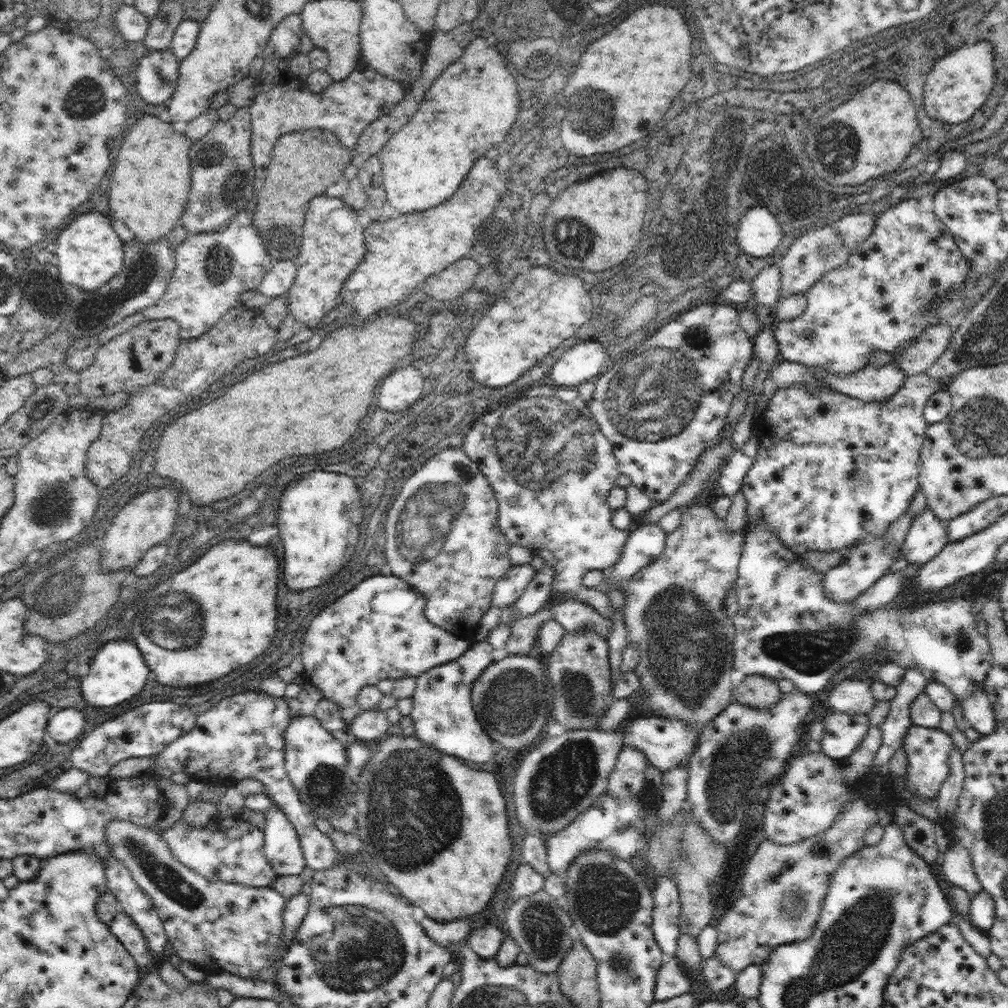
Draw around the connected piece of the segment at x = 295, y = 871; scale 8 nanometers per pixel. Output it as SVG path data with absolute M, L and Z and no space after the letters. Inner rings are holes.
M275 804L264 812L264 852L278 875L299 875L307 864L293 824Z

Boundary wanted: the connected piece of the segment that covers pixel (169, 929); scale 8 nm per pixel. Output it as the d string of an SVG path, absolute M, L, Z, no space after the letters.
M112 821L106 830L112 856L128 867L136 884L151 898L153 905L162 919L166 931L169 948L177 952L181 960L212 964L220 968L220 972L232 972L240 978L276 982L283 965L286 950L281 950L283 943L283 912L286 908L285 898L270 887L256 887L242 883L204 878L195 870L189 869L172 854L168 844L162 838L162 830L158 822L152 828L140 828L133 822Z

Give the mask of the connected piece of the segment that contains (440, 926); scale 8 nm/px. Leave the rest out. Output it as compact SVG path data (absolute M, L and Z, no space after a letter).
M424 917L421 921L422 928L426 934L440 946L443 946L449 952L451 946L461 944L466 941L470 933L472 918L457 918L452 922L436 922L433 918Z

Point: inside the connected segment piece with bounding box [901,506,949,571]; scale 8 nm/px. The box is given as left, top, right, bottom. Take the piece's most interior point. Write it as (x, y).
(927, 536)

